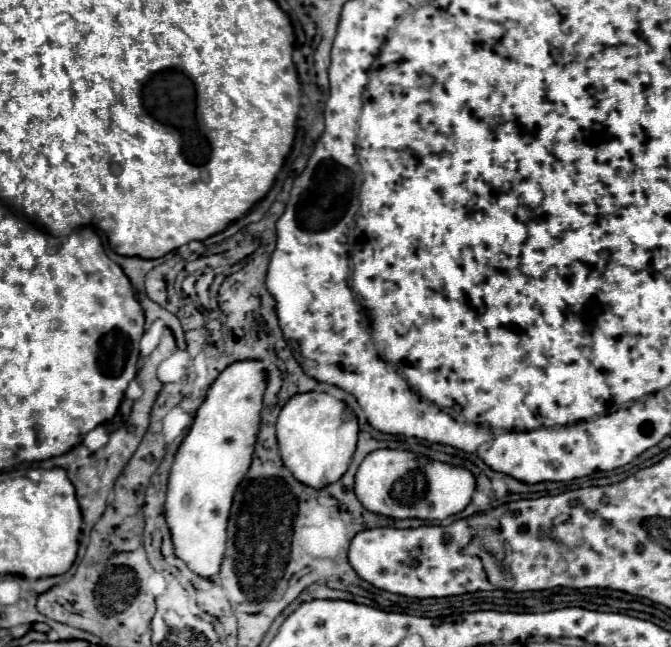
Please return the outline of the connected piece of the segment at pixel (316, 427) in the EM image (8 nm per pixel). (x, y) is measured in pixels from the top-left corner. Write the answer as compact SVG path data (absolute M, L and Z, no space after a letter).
M304 392L292 396L282 408L276 422L276 436L284 466L306 486L324 488L336 482L346 470L356 450L358 420L352 412L346 412L342 400L324 392Z

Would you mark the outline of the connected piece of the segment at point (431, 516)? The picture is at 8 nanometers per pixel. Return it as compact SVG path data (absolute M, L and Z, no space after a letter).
M382 448L370 452L358 472L354 492L362 506L374 514L390 518L424 518L424 520L444 520L452 514L462 512L476 490L476 478L470 470L462 466L444 464L430 460L426 456Z

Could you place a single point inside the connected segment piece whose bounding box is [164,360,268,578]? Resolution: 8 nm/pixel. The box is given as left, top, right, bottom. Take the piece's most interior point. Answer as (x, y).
(214, 457)

